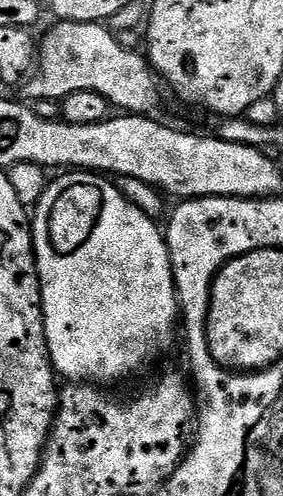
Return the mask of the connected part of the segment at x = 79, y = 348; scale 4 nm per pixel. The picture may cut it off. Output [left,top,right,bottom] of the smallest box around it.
[31,169,179,385]

